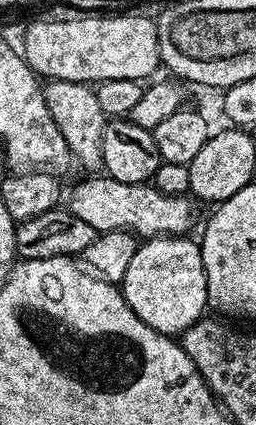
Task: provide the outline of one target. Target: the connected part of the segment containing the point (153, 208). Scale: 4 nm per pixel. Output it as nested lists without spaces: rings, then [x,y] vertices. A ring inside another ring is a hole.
[[[90,174],[87,180],[82,180],[70,192],[70,197],[65,197],[64,204],[72,215],[76,215],[83,222],[88,222],[98,234],[104,232],[133,232],[139,238],[151,236],[185,236],[194,224],[194,208],[190,205],[189,195],[169,196],[154,187],[153,183],[129,184],[116,182],[116,178],[105,174]]]

